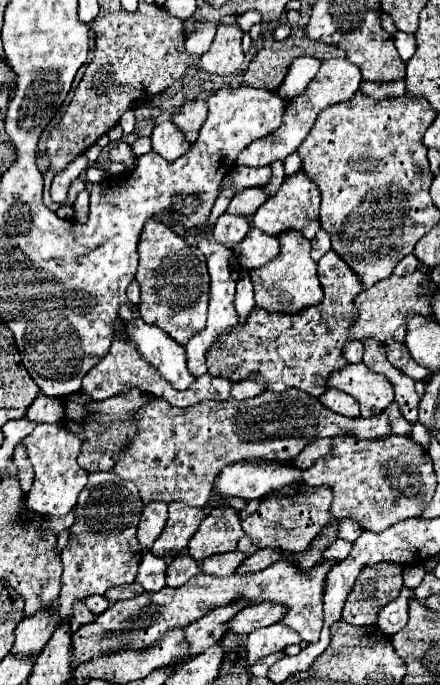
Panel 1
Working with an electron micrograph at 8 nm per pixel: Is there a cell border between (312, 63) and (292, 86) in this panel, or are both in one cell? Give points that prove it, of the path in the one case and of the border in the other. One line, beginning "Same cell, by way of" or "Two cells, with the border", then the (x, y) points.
Same cell, by way of (300, 75)

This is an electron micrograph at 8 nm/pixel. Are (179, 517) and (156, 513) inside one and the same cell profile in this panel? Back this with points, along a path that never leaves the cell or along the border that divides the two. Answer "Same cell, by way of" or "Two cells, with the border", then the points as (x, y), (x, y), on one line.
Two cells, with the border (151, 551), (154, 542), (160, 537), (160, 534), (162, 534), (164, 528), (166, 527), (166, 522), (169, 516), (168, 505)

